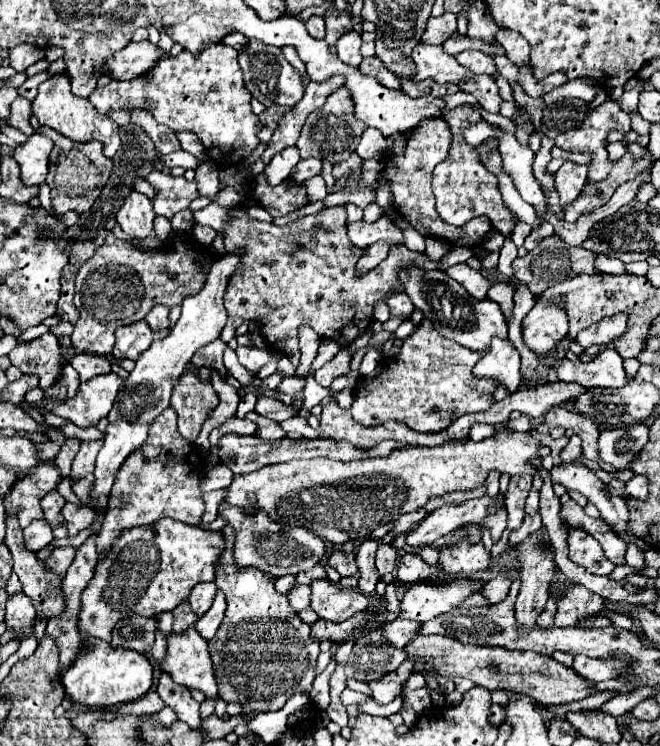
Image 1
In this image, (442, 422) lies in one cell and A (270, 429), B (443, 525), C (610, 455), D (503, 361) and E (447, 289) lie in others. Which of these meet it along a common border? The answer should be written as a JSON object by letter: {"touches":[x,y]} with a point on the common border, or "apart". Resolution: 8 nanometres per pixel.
{"A":"apart","B":"apart","C":"apart","D":{"touches":[482,378]},"E":{"touches":[449,338]}}

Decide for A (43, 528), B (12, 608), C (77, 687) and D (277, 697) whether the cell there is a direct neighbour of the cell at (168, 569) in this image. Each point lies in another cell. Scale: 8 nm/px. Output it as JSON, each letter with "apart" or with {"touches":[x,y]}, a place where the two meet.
{"A":"apart","B":"apart","C":{"touches":[97,639]},"D":{"touches":[221,554]}}

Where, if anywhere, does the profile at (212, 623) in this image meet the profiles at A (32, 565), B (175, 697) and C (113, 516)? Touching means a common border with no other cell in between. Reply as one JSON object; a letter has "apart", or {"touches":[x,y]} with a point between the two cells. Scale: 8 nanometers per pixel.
{"A":"apart","B":"apart","C":"apart"}

